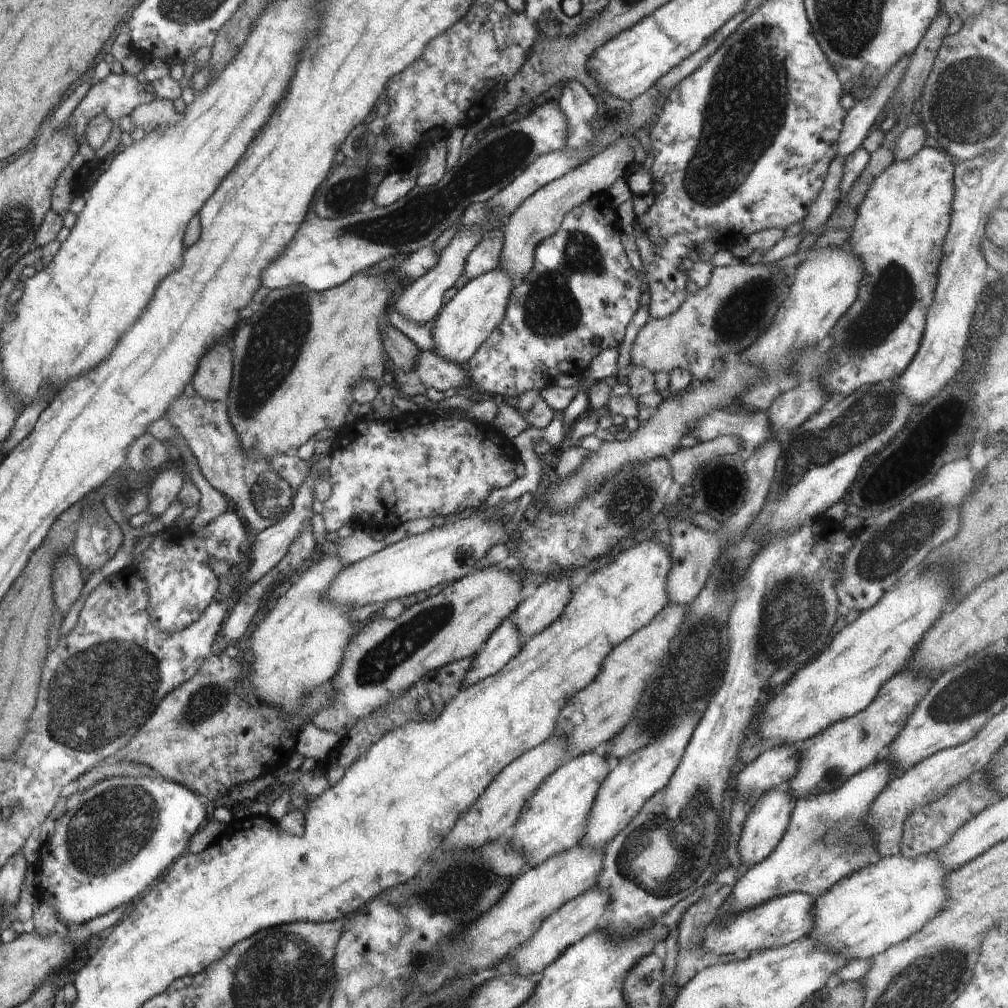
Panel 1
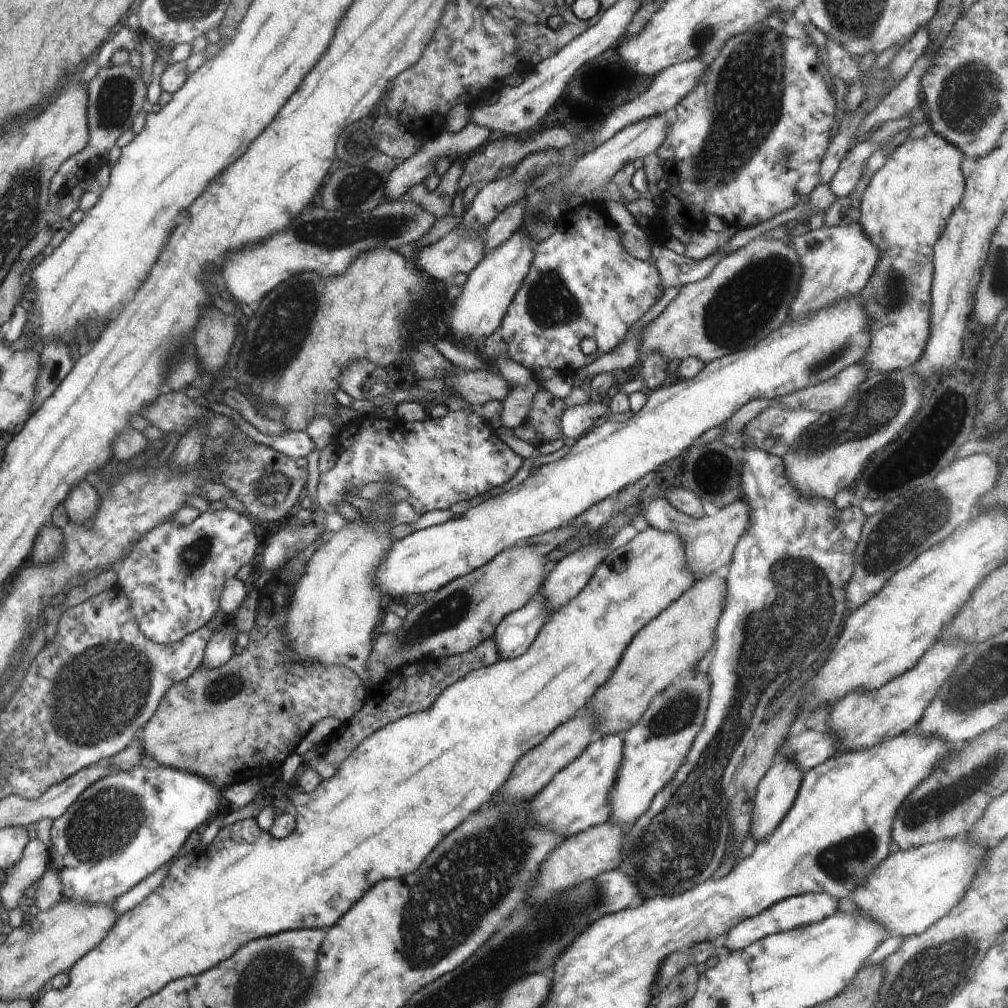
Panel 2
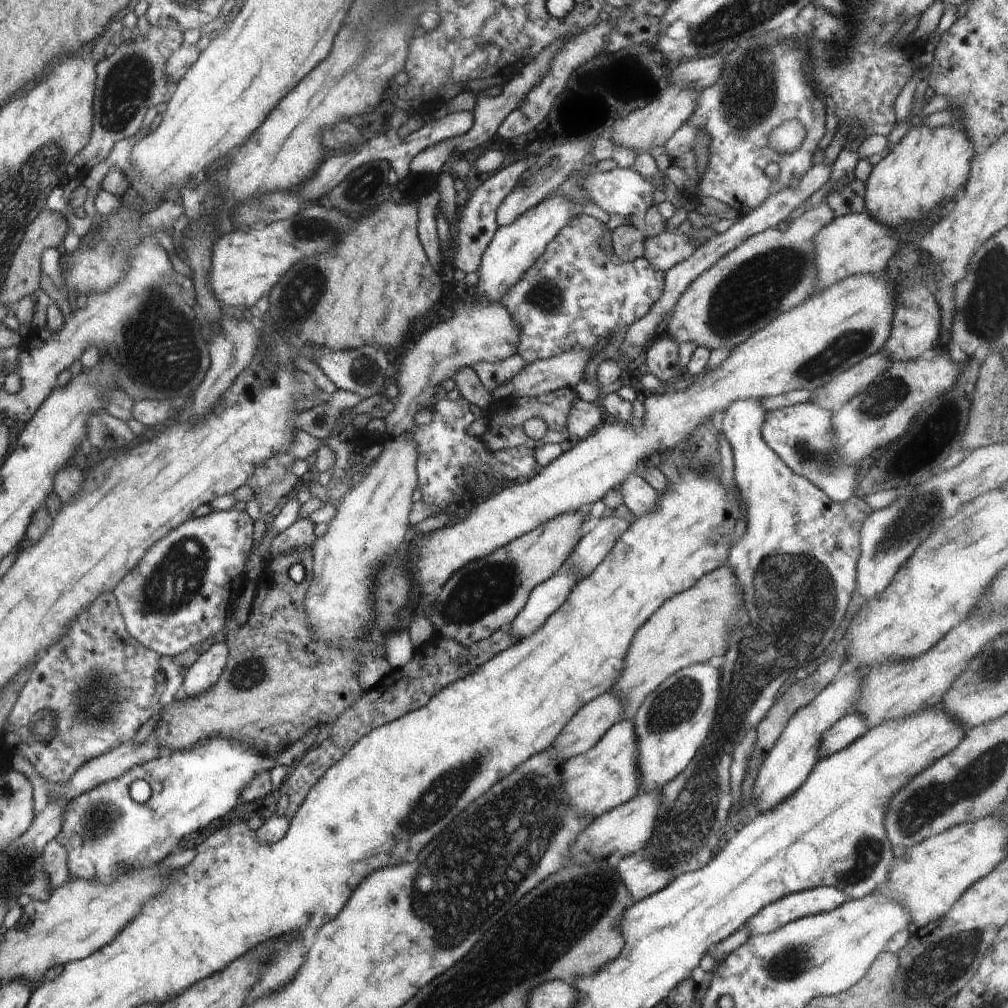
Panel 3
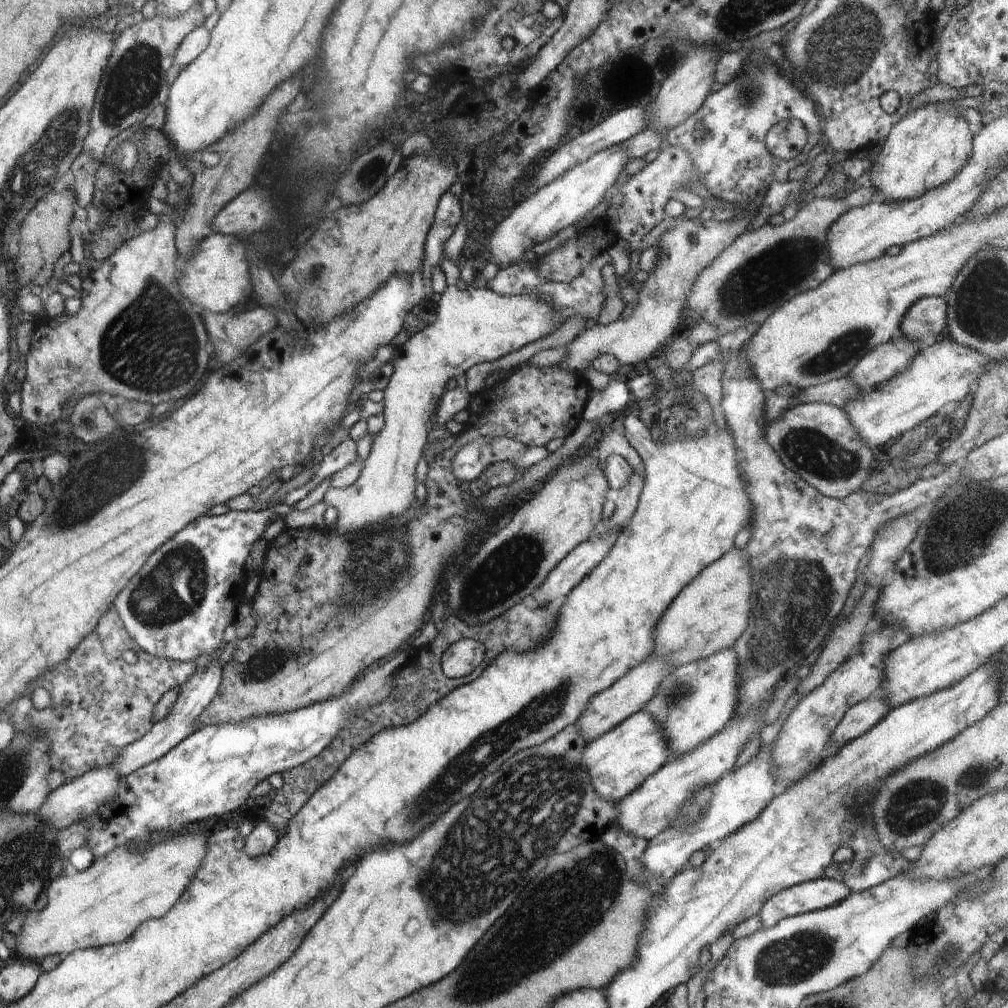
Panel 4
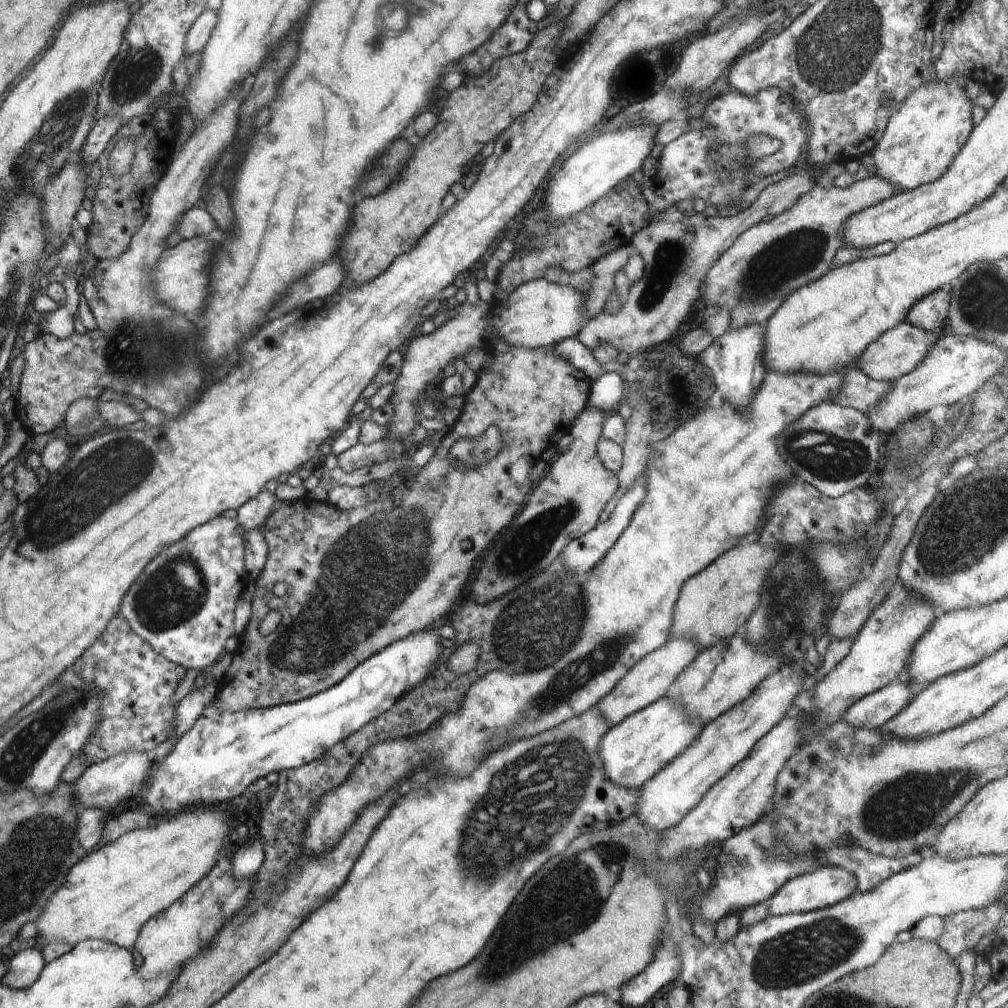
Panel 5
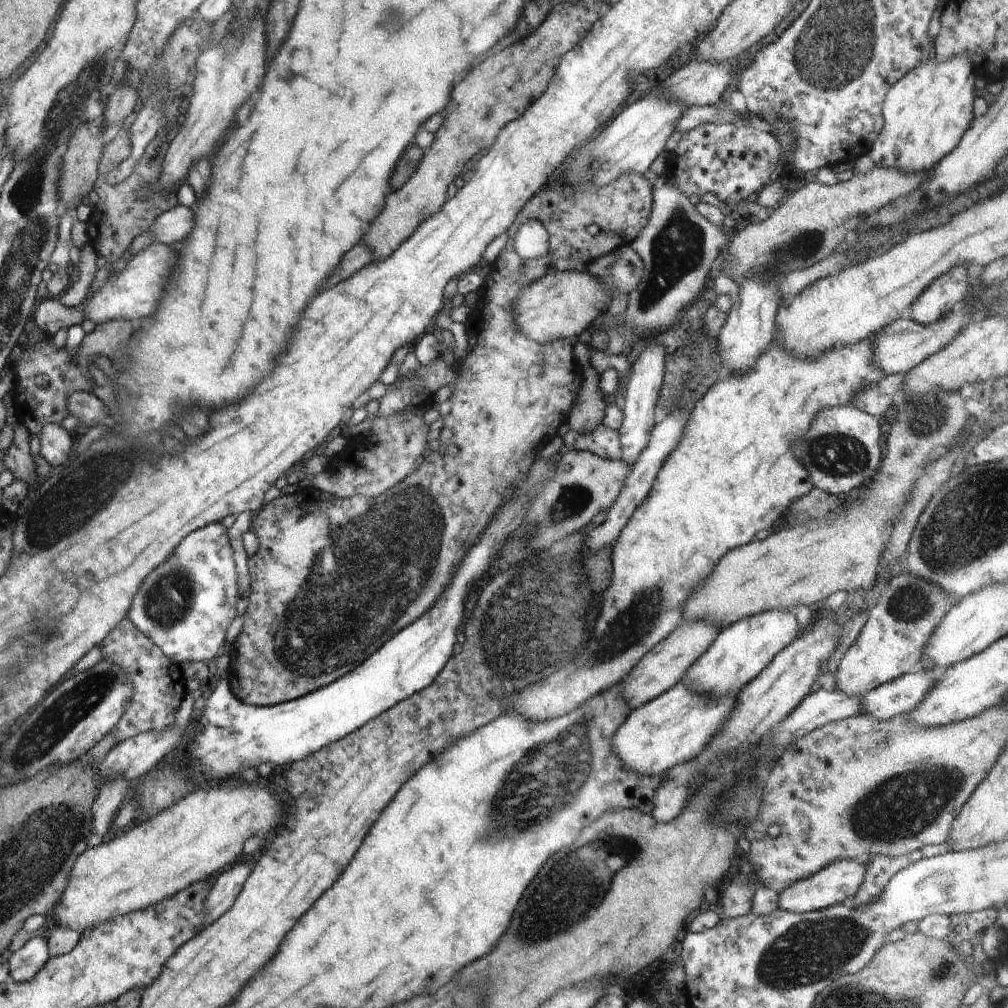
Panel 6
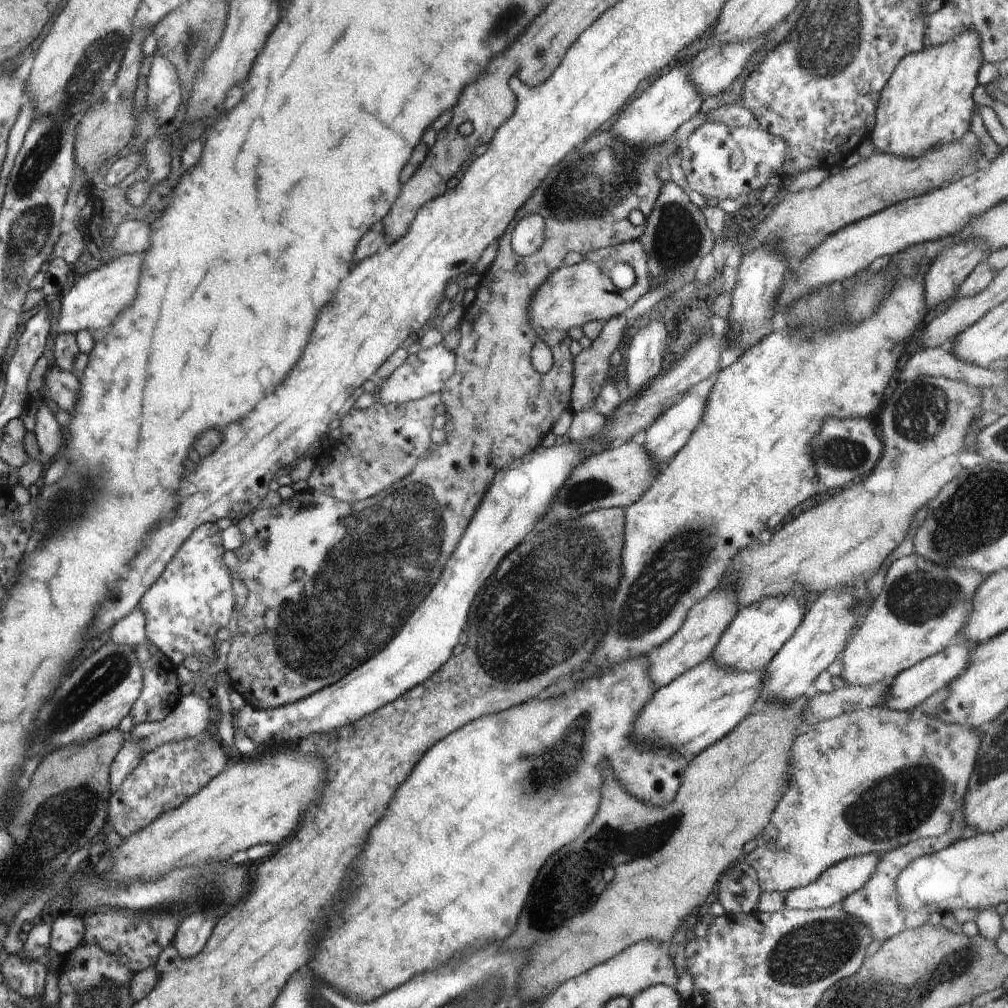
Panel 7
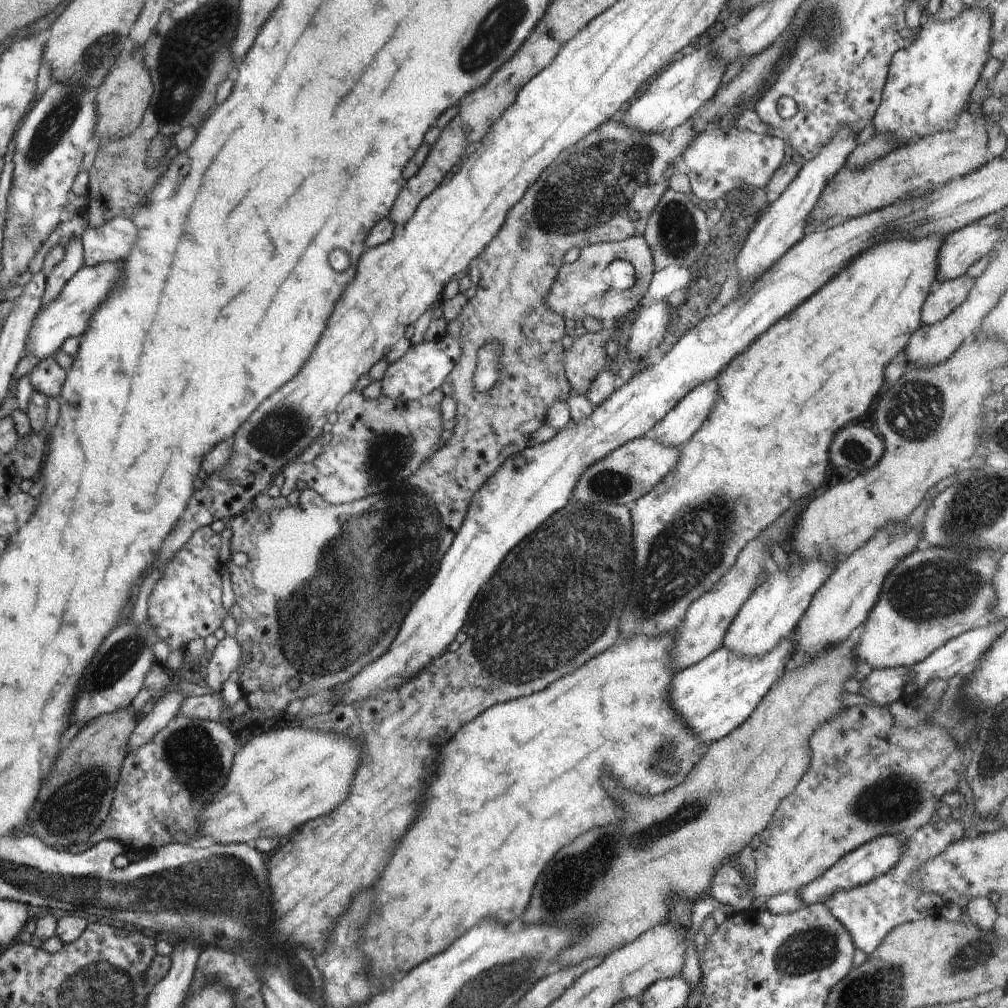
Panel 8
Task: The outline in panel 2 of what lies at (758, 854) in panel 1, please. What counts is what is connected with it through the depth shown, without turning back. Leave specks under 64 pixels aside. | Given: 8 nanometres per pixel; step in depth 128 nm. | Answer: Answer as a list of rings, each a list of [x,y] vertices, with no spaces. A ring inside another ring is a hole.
[[[780,748],[780,753],[775,756],[774,762],[770,765],[768,772],[760,779],[757,786],[757,791],[754,799],[754,808],[751,812],[751,825],[749,828],[749,834],[754,838],[755,842],[765,841],[767,837],[775,831],[775,828],[782,822],[782,819],[786,816],[786,813],[792,808],[794,801],[797,797],[797,792],[799,791],[802,774],[795,766],[793,761],[786,759],[781,754],[782,748]]]

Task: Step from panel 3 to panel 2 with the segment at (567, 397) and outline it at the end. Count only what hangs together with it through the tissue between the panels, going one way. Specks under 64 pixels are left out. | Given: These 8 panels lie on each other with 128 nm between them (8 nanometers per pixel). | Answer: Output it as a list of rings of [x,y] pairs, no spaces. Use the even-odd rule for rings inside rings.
[[[540,386],[531,404],[529,420],[524,422],[538,431],[539,438],[535,442],[546,442],[551,448],[565,442],[559,426],[565,408],[562,399],[554,398],[549,391]]]

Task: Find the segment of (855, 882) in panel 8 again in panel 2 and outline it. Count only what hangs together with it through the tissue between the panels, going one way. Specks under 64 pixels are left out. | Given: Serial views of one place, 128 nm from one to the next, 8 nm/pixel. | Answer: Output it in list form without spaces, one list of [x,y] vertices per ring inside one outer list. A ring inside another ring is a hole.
[[[806,893],[787,898],[786,900],[781,900],[780,902],[769,906],[760,914],[751,916],[750,918],[739,922],[728,932],[725,932],[725,948],[729,951],[739,951],[768,935],[785,933],[786,931],[802,928],[812,923],[819,923],[826,917],[832,916],[838,912],[837,904],[838,902],[834,897],[824,893]]]

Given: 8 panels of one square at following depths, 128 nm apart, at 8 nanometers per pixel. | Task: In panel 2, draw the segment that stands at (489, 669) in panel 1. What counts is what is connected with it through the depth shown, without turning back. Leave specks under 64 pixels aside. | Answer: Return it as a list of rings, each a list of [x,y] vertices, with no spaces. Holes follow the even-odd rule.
[[[540,593],[534,595],[522,609],[506,615],[494,633],[499,659],[510,660],[522,656],[534,642],[548,614]]]

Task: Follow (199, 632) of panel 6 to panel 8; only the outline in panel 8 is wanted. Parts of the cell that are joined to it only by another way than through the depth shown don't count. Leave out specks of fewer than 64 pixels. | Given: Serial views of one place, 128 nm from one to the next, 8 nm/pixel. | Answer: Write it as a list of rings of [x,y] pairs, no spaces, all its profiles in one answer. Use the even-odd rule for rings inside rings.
[[[210,525],[203,526],[194,532],[190,540],[165,564],[162,576],[154,583],[147,600],[148,622],[153,626],[158,640],[166,642],[171,652],[185,649],[195,638],[206,638],[213,635],[222,626],[224,617],[229,613],[223,607],[222,562],[219,559],[220,534]]]

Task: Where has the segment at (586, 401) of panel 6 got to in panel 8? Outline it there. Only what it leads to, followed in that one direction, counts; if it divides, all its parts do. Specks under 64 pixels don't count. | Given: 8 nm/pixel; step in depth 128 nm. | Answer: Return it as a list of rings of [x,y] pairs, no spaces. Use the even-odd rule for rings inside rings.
[[[603,328],[595,333],[587,332],[565,349],[565,375],[576,395],[586,396],[597,375],[610,368],[611,361],[606,353],[610,335],[610,330]]]

